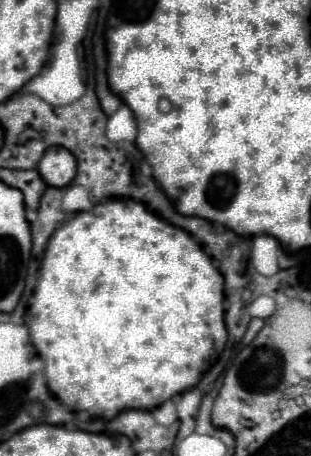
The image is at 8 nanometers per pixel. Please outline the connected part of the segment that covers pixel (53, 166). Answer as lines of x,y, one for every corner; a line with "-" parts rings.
51,146
49,150
45,150
41,162
37,164
37,170
49,186
63,188
71,184
77,172
77,160
73,158
73,154
69,154
69,150
61,150
61,146

